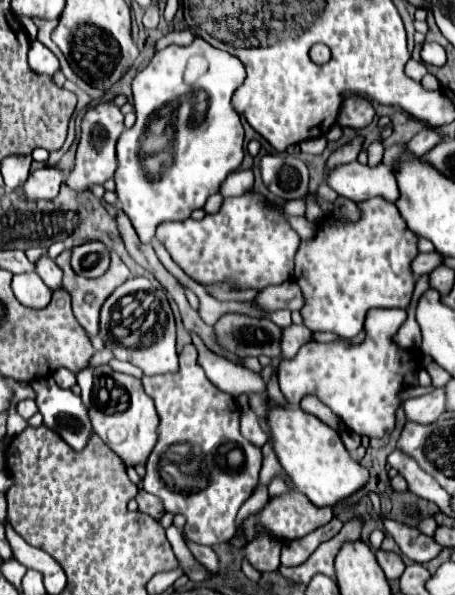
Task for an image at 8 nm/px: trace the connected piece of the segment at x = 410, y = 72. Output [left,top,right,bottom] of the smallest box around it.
[405,60,427,82]

